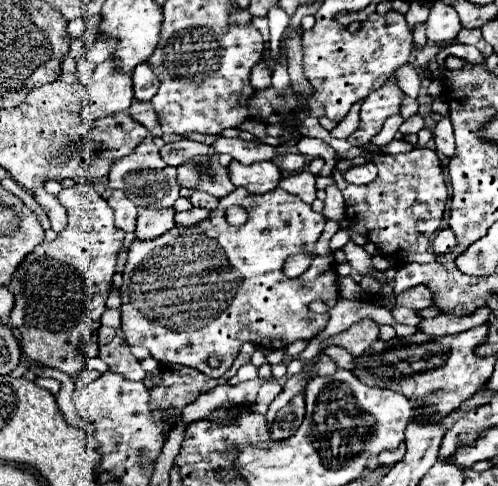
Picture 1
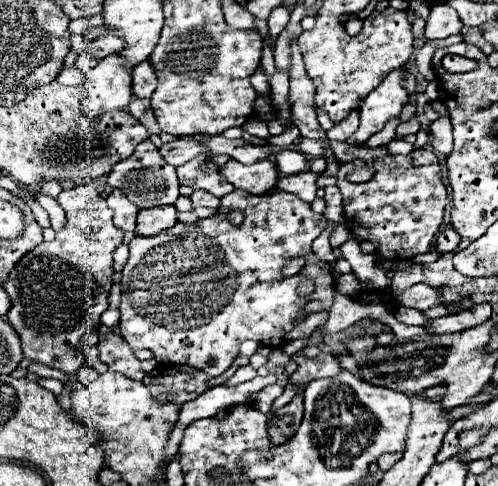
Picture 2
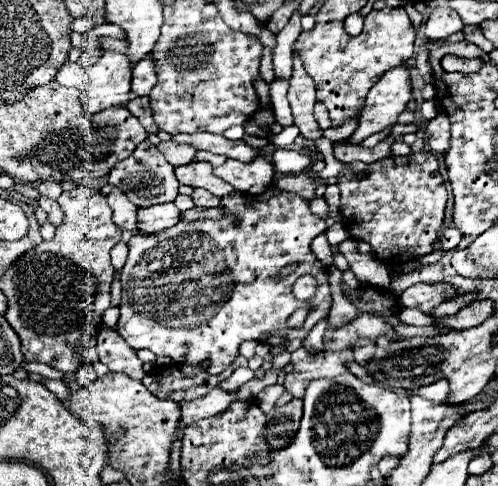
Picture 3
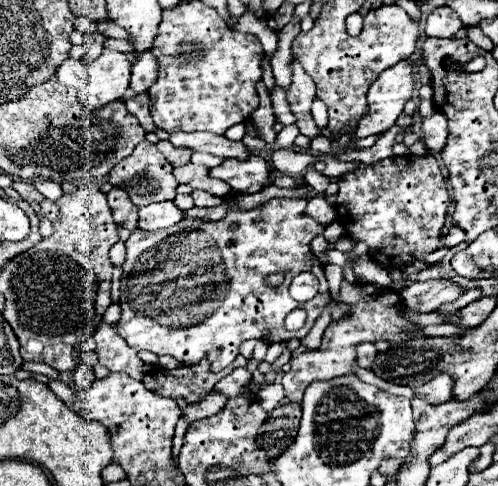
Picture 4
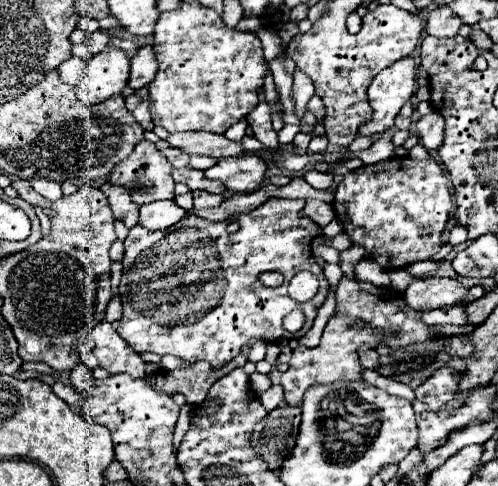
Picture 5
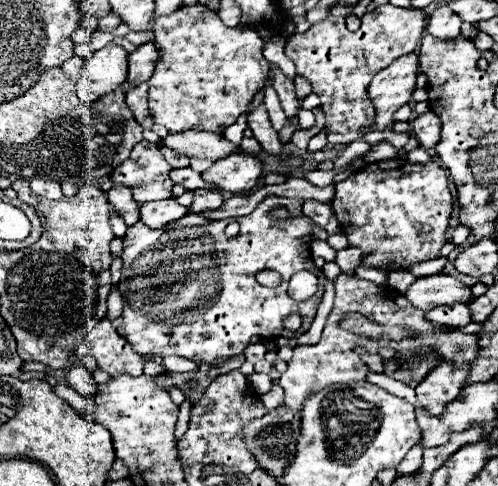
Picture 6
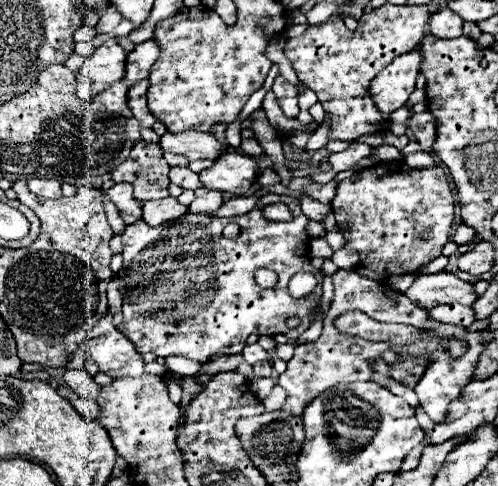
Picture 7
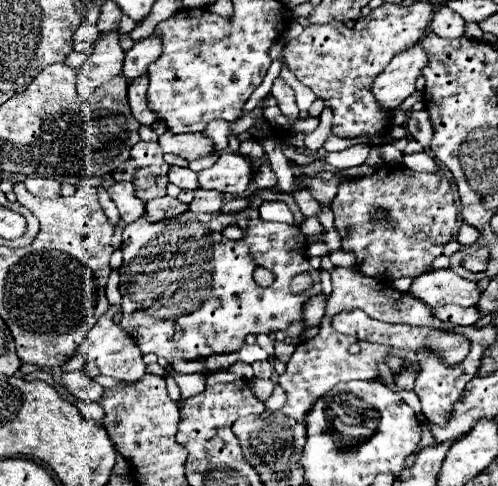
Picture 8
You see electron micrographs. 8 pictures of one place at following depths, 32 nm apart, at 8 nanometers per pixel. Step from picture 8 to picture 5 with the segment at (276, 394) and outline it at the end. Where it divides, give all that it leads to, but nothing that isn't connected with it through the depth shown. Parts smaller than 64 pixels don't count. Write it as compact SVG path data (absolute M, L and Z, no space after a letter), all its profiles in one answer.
M274 384L270 390L262 392L258 398L260 398L262 406L270 412L270 410L274 410L274 408L278 408L278 406L284 404L284 390L280 388L280 384Z

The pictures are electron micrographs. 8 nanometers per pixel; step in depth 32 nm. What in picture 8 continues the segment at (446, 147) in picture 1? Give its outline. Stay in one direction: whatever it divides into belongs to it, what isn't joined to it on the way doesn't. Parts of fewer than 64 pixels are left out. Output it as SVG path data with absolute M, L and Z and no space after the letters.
M412 110L408 114L408 120L406 120L406 130L408 134L422 146L422 148L428 148L430 146L430 140L432 140L432 124L430 124L430 118L428 118L428 112L426 110Z

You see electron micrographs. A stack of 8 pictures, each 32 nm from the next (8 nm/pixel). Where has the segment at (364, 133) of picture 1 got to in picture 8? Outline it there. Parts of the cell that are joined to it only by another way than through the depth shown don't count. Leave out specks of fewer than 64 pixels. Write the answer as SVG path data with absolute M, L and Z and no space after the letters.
M420 42L396 54L392 62L386 66L386 70L378 74L378 78L372 84L376 100L384 108L394 110L402 100L406 100L416 90L414 84L422 76L426 64L428 64L428 54Z

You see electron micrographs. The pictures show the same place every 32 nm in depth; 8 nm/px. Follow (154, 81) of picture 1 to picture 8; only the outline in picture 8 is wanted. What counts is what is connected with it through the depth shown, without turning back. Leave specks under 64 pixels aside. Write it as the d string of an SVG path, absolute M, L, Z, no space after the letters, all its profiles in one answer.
M156 32L152 36L148 36L148 38L144 38L144 40L134 42L134 46L126 52L122 74L128 80L146 74L148 64L152 64L160 56L160 52L162 52L162 40L158 38Z

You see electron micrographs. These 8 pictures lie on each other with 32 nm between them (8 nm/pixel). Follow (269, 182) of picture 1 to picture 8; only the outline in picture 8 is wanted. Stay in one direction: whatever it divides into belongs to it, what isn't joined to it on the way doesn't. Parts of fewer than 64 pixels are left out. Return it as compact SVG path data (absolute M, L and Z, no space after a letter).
M222 152L218 162L198 172L200 188L218 190L232 196L244 196L252 178L252 162L240 154Z

